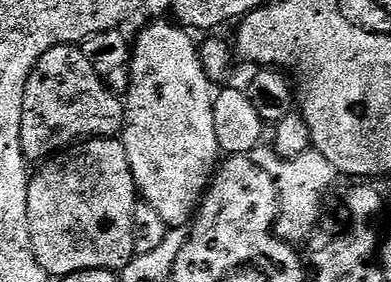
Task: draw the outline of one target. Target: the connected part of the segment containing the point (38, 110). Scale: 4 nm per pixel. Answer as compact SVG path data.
M57 45L44 55L26 88L22 147L31 158L49 158L95 137L118 137L126 124L123 98L96 75L81 47Z

